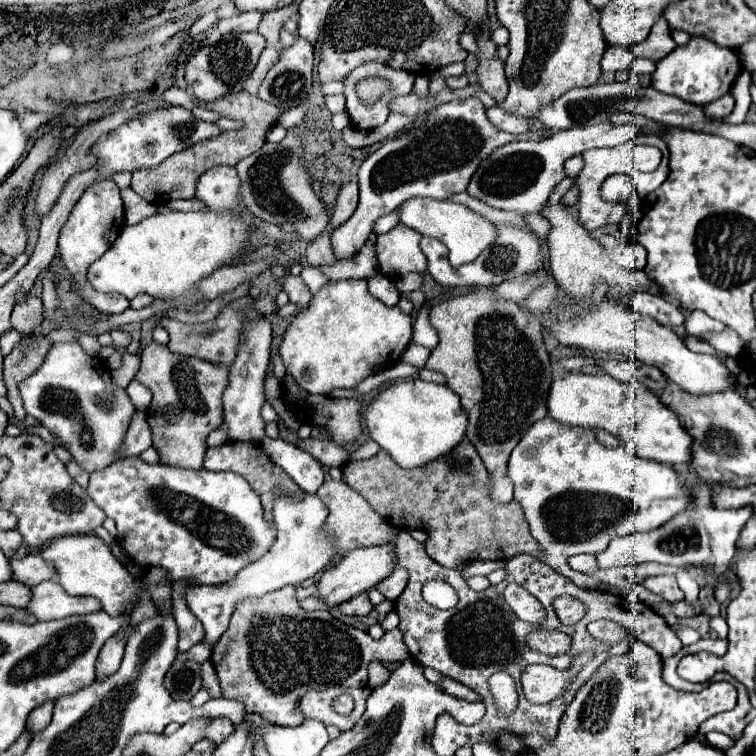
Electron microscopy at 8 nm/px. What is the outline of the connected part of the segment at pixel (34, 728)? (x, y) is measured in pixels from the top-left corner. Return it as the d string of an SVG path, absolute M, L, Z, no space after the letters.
M46 702L44 706L38 706L30 716L28 716L28 722L26 722L26 728L30 728L32 734L44 730L48 726L48 716L52 714L52 708L54 708L54 702Z

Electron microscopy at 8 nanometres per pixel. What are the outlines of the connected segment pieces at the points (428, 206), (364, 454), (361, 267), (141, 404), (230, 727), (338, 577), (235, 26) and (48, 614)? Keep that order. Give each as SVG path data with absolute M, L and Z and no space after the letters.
M412 198L400 206L400 222L414 228L420 234L428 234L440 242L444 242L450 250L452 266L460 266L472 262L486 246L496 240L498 228L486 220L484 216L472 212L470 208L450 202L450 200L432 200L432 198Z
M368 440L368 442L362 444L356 452L352 452L348 460L364 460L364 458L372 458L372 456L378 454L378 450L380 450L380 446L378 446L374 440Z
M372 234L364 248L352 260L338 260L336 264L324 265L318 269L328 280L346 280L346 278L372 278L376 274L376 236Z
M132 380L132 382L128 384L126 392L130 394L132 402L136 404L136 408L138 408L140 412L146 412L146 410L148 410L148 406L150 406L150 400L152 400L152 394L150 394L150 390L148 390L146 386L142 386L140 382Z
M214 718L206 730L206 738L214 744L222 744L234 732L234 724L228 718Z
M392 542L388 544L378 544L378 546L368 546L368 548L356 548L348 554L344 554L344 558L334 564L332 568L328 568L320 582L318 582L318 596L328 604L328 606L338 606L346 600L350 600L352 596L362 592L368 592L370 588L374 588L378 582L382 582L386 576L390 576L396 570L396 556L392 556Z
M242 12L234 18L226 18L218 22L218 30L226 32L254 32L262 20L262 12Z
M46 580L32 588L32 600L26 606L38 620L56 620L72 614L88 614L102 610L94 596L68 596L58 582Z

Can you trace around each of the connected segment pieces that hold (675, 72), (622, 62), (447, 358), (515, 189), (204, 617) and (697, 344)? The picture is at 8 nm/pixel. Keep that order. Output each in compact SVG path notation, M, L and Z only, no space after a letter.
M692 36L692 40L686 46L674 48L668 56L660 58L656 62L654 72L654 88L660 92L674 94L686 102L694 104L710 104L712 100L718 100L718 96L724 96L736 76L740 74L740 58L734 48L722 48L702 36Z
M608 46L602 58L602 70L604 72L618 72L618 70L626 70L632 64L632 52L624 46Z
M480 288L480 290L474 290L474 292L466 294L466 296L458 296L458 298L450 298L450 300L440 302L438 306L434 306L434 308L430 310L430 324L432 324L432 328L438 332L440 344L432 350L432 354L430 354L428 362L426 362L426 368L428 368L428 370L442 372L442 374L446 376L446 380L448 380L448 382L446 382L448 388L452 388L452 390L460 396L462 406L464 406L464 410L468 412L468 432L466 432L466 436L468 436L468 440L472 442L472 446L478 450L478 454L480 454L480 458L482 458L482 462L484 462L484 466L486 466L486 470L488 470L488 474L490 474L490 492L488 492L488 494L490 494L490 500L500 502L500 504L512 502L512 490L514 490L514 486L512 486L512 482L510 482L508 476L506 476L506 466L508 466L510 452L512 452L512 448L518 444L520 436L522 436L534 422L542 420L542 418L548 414L548 406L546 406L546 402L548 402L550 384L552 384L552 370L550 370L550 358L548 358L548 352L546 352L546 348L544 348L542 324L540 324L540 320L538 320L532 312L524 312L524 310L520 308L520 304L496 298L494 292L492 292L492 288Z
M604 122L588 128L570 128L562 132L554 132L548 140L520 140L504 144L480 164L480 170L474 172L466 192L484 204L500 210L512 210L518 214L540 214L548 202L552 188L564 178L564 162L576 154L582 154L590 148L618 146L630 140L636 134L632 126L616 126L612 122Z
M276 488L274 522L278 528L278 540L274 542L270 552L258 562L252 562L250 566L246 566L234 580L226 584L194 586L192 590L188 590L188 596L186 596L188 608L198 616L198 620L204 624L208 634L208 638L204 638L204 644L214 646L220 640L220 636L228 628L230 616L238 600L244 600L248 596L264 596L266 592L272 592L286 584L296 586L302 580L316 576L332 560L332 556L336 554L334 540L324 532L324 522L328 514L326 504L318 496L304 494L302 498L294 498L290 492Z
M686 336L684 342L688 344L688 348L692 352L704 352L704 354L716 354L716 350L710 348L710 344L704 344L704 340L700 340L698 336Z

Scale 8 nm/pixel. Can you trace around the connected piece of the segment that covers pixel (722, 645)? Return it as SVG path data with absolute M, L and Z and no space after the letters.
M708 638L708 640L698 640L698 642L692 644L692 646L698 646L698 650L714 652L716 656L724 656L724 654L726 654L726 646L728 646L728 642L722 640L722 638Z

